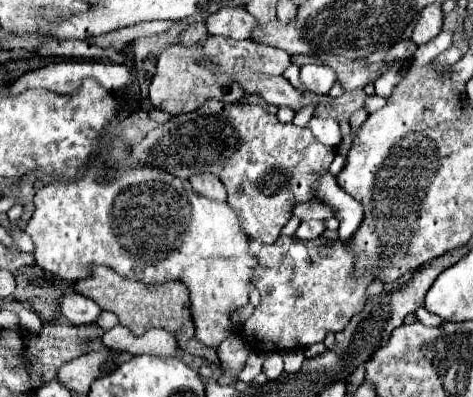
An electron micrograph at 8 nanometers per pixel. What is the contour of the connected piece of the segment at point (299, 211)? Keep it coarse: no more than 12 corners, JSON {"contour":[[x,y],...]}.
{"contour":[[318,201],[298,203],[292,211],[300,221],[330,219],[334,211]]}

